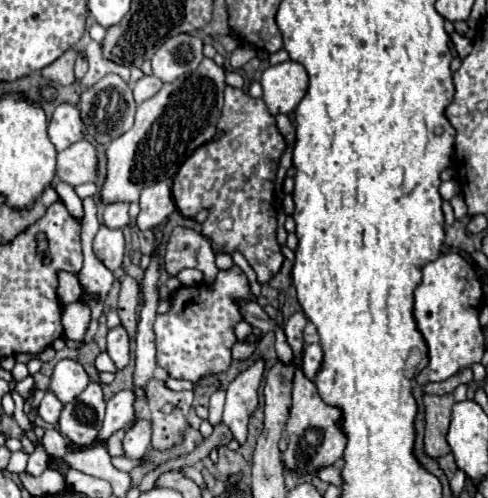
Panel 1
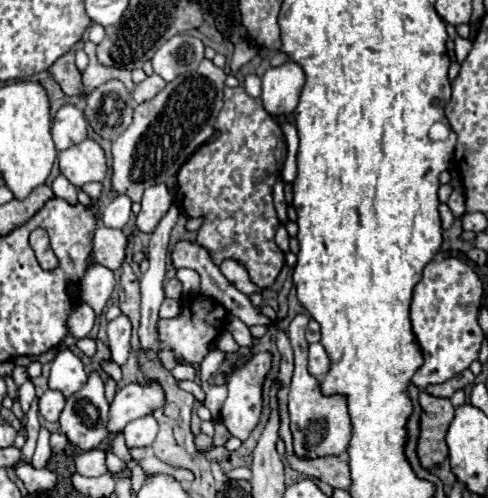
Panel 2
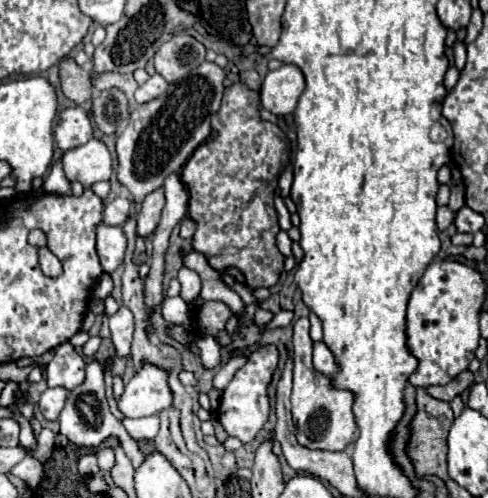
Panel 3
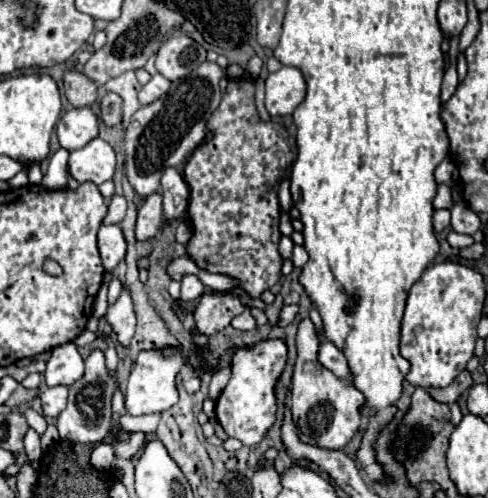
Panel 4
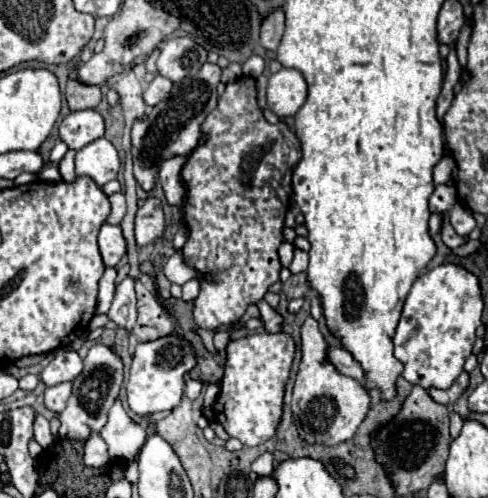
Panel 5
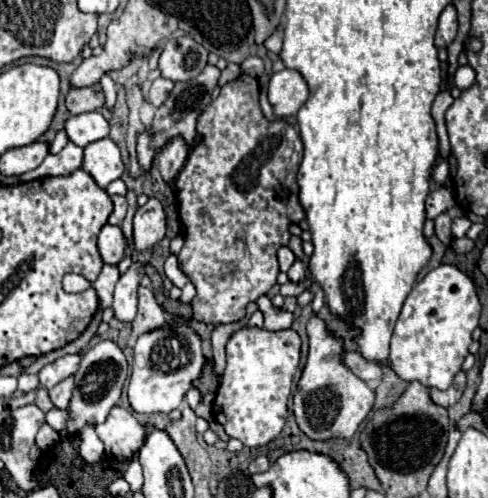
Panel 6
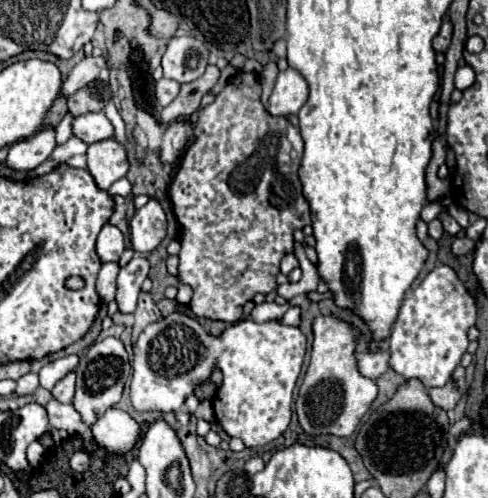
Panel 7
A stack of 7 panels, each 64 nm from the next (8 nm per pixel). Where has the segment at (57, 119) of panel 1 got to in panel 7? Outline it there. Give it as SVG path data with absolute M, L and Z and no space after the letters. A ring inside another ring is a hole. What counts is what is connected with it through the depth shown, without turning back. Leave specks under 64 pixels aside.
M90 112L84 116L76 116L72 122L72 136L80 138L86 144L100 142L114 136L114 126L106 118L104 112Z

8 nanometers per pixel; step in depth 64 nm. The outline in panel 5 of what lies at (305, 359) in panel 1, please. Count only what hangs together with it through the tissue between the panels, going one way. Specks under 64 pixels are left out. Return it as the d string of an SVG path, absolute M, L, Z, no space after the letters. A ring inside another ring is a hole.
M328 346L326 348L326 360L344 376L350 376L354 380L364 380L364 372L360 368L360 364L356 364L352 360L352 356L344 350L344 348L338 348L338 346Z

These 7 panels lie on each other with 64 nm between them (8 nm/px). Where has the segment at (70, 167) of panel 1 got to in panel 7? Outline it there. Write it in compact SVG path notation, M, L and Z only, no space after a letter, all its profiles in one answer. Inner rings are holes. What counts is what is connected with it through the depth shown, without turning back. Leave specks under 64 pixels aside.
M114 138L90 144L86 156L88 156L88 172L102 190L108 190L112 182L124 178L128 172L126 150Z

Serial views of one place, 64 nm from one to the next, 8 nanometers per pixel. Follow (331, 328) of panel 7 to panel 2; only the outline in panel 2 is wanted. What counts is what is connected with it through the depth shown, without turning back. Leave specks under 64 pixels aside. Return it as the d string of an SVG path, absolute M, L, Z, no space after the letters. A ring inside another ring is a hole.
M296 314L288 326L288 338L294 348L294 376L288 394L288 414L294 438L294 454L298 458L314 460L322 456L340 456L348 448L352 436L352 424L344 396L324 396L320 392L318 380L308 372L308 342L304 338L308 320L310 320L308 314Z

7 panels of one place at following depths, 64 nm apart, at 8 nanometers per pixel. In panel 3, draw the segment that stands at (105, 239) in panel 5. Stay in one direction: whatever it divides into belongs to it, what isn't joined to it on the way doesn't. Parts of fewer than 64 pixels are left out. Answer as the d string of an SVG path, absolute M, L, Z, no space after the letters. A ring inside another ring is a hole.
M100 224L96 230L96 252L100 258L102 270L114 272L122 264L122 258L126 252L126 236L122 228Z

